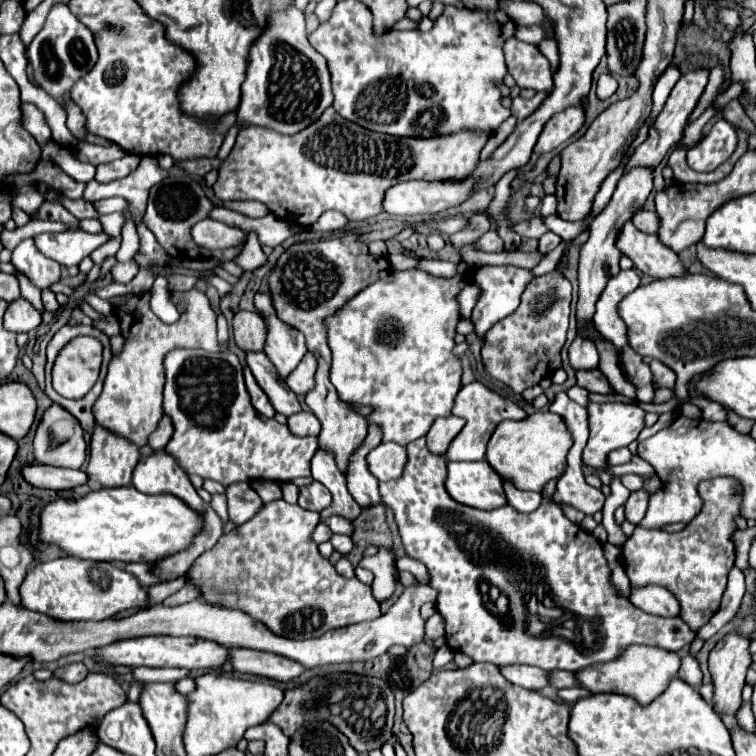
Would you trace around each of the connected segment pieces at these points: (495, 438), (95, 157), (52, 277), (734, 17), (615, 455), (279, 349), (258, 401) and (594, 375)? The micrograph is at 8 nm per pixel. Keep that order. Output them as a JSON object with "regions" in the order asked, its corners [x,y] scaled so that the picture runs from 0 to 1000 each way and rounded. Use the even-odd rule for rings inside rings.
{"regions":[[[[708,545],[687,558],[663,558],[644,587],[644,611],[689,648],[716,651],[721,640],[739,632],[750,619],[750,598],[758,577],[747,556],[734,545]]],[[[104,190],[104,193],[102,193],[102,206],[99,206],[99,209],[107,212],[107,214],[118,214],[118,217],[128,220],[128,217],[149,214],[149,212],[163,209],[163,206],[165,206],[165,201],[163,201],[157,193],[152,193],[152,190],[147,190],[147,193]]],[[[30,317],[20,331],[15,341],[17,352],[28,360],[33,360],[44,376],[49,376],[54,384],[65,381],[70,373],[78,370],[78,349],[67,341],[52,336],[44,317]]],[[[954,11],[954,16],[951,16],[951,24],[954,24],[954,29],[964,37],[964,40],[975,40],[978,37],[978,19],[972,16],[972,13],[964,13],[964,11]]],[[[819,593],[803,603],[803,611],[806,611],[806,616],[813,616],[813,614],[829,614],[829,611],[835,611],[835,606],[837,606],[837,601],[832,598],[832,593]]],[[[340,386],[335,399],[353,434],[351,466],[358,474],[358,479],[366,484],[369,497],[377,503],[380,495],[385,495],[398,479],[398,474],[406,468],[403,447],[398,444],[398,439],[393,439],[390,434],[380,431],[366,421],[356,389]]],[[[324,484],[321,487],[321,495],[324,495],[324,508],[327,508],[327,519],[332,521],[332,534],[337,537],[337,542],[343,542],[348,550],[353,550],[353,553],[361,553],[364,550],[364,540],[358,537],[358,532],[356,532],[356,526],[353,526],[353,521],[343,513],[343,508],[340,508],[340,503],[335,500],[335,495],[332,495],[332,489]]],[[[766,489],[763,508],[779,519],[792,519],[792,521],[811,521],[813,519],[808,513],[803,497],[795,489]]]]}

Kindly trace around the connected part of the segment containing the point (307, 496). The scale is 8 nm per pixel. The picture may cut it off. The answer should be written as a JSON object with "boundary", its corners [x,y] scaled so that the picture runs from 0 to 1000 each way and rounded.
{"boundary":[[[414,638],[411,643],[403,643],[396,648],[396,669],[403,675],[417,675],[425,677],[438,667],[438,656],[430,643]]]}

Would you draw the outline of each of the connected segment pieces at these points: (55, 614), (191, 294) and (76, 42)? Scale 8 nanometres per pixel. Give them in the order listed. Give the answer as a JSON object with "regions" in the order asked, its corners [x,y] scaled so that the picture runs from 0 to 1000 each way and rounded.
{"regions":[[[[78,738],[49,746],[36,757],[25,786],[28,804],[57,810],[73,820],[139,820],[160,807],[192,802],[194,796],[194,786],[187,772],[181,772],[181,765],[171,762],[163,751],[104,738]]],[[[247,384],[247,386],[226,386],[224,397],[234,402],[245,402],[245,413],[231,429],[213,426],[197,405],[197,386],[168,389],[168,397],[149,405],[149,415],[157,423],[163,463],[149,471],[144,479],[144,492],[139,497],[136,519],[123,537],[123,550],[128,561],[139,561],[139,566],[149,566],[160,571],[168,582],[176,582],[181,590],[194,587],[194,577],[208,566],[216,545],[216,474],[229,460],[271,460],[276,466],[292,466],[295,460],[287,455],[287,418],[276,405],[276,394],[271,386]]],[[[75,5],[75,8],[70,8],[70,13],[65,16],[57,40],[54,40],[54,42],[44,50],[44,56],[36,61],[36,77],[38,77],[38,85],[44,87],[44,103],[46,103],[49,114],[52,114],[54,119],[60,119],[67,130],[73,130],[81,143],[86,143],[86,138],[89,138],[86,124],[91,124],[94,114],[126,87],[126,82],[128,82],[128,63],[126,63],[123,45],[118,42],[118,37],[112,37],[112,34],[91,16],[91,11],[89,11],[86,5]]]]}

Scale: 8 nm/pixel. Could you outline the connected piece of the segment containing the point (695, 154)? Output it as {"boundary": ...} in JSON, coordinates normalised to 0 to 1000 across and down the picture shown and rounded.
{"boundary":[[[954,156],[943,164],[938,180],[909,201],[909,217],[919,228],[943,228],[972,201],[972,196],[975,169],[964,159]]]}

